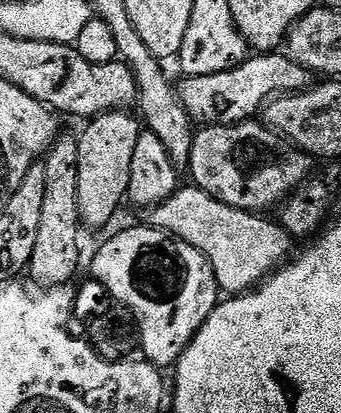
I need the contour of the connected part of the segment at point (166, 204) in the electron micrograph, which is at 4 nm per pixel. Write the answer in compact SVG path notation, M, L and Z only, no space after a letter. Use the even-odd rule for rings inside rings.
M177 187L174 195L147 209L147 223L201 252L214 270L221 293L239 294L255 288L293 255L294 237L275 219L226 206L206 190L187 187Z

